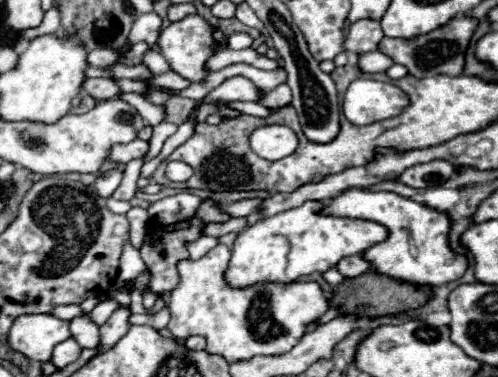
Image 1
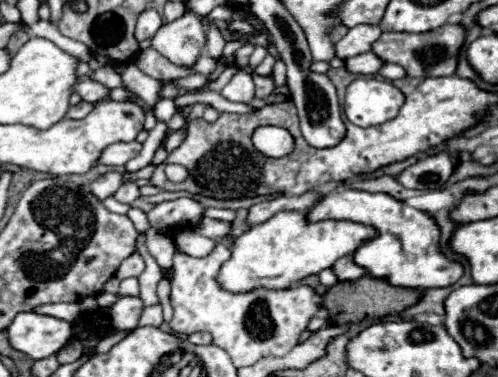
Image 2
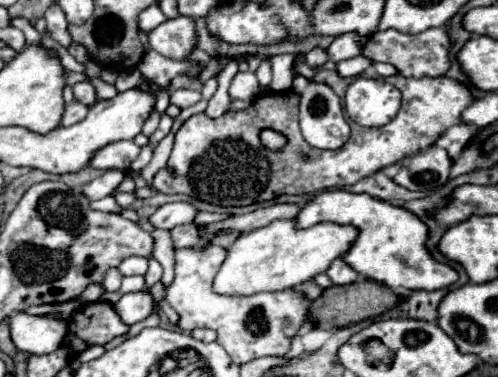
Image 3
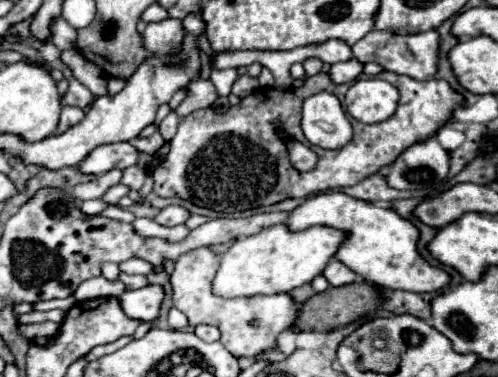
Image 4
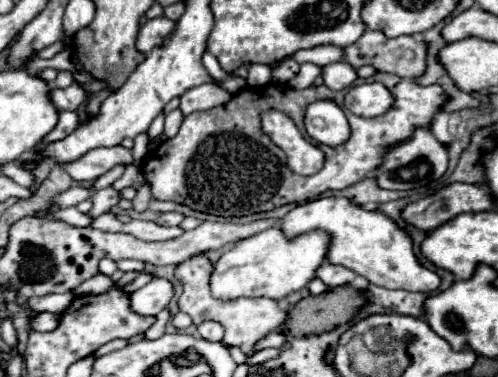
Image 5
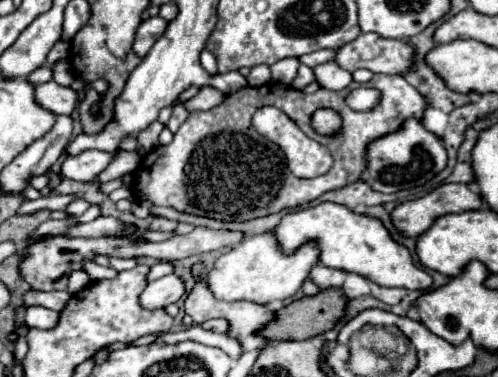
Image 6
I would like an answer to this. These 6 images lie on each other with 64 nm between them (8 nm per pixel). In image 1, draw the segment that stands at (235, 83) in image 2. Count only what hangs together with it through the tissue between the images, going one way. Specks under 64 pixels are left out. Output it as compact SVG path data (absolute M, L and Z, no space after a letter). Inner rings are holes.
M234 76L234 78L228 78L226 82L222 82L212 92L208 92L200 100L200 104L210 104L214 100L212 96L220 96L220 102L234 102L234 100L260 100L264 94L262 94L262 90L258 90L254 86L250 90L250 80L248 78Z

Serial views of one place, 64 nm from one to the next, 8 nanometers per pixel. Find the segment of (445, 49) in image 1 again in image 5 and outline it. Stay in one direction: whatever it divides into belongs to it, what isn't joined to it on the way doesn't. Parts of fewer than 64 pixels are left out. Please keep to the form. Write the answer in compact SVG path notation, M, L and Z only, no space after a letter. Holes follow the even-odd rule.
M366 30L364 36L352 46L348 46L344 56L344 62L352 64L354 68L360 68L364 64L372 64L378 72L388 72L396 74L402 78L420 78L426 74L426 56L428 56L428 44L422 36L398 36L398 38L388 38L384 32L374 32Z

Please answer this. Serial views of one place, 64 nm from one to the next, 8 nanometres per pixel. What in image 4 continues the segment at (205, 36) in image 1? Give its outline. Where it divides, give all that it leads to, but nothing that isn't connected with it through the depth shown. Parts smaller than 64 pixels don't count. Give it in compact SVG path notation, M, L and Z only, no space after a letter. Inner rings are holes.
M166 18L158 24L148 24L144 32L144 46L152 54L170 56L180 52L184 40L184 26L182 20Z

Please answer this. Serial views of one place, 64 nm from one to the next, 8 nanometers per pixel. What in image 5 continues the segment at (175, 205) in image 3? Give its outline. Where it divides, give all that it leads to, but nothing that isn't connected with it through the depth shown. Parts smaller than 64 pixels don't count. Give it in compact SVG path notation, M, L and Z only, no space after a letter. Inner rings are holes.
M164 212L158 216L156 222L160 226L178 226L182 220L184 220L184 214L180 214L180 212Z

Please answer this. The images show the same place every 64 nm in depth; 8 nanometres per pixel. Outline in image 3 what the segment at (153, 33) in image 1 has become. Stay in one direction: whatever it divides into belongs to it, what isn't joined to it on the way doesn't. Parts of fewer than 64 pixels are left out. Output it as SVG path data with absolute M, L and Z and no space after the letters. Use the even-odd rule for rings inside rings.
M156 4L148 6L146 10L140 12L140 20L138 20L138 26L144 34L150 34L156 26L160 26L162 22L166 20L166 16L160 12L160 8Z

